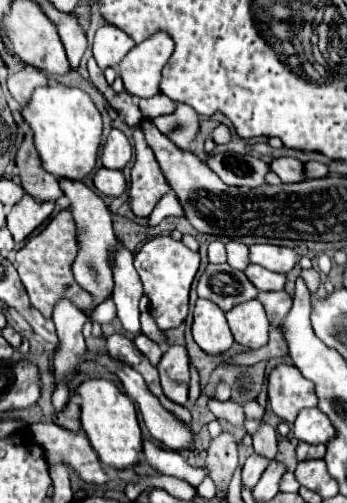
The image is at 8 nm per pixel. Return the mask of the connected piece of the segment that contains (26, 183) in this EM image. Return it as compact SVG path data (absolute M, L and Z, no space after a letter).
M32 131L26 133L18 153L16 167L20 169L20 185L22 189L38 201L56 201L62 191L58 187L58 179L42 169L38 161L38 153L32 143Z

